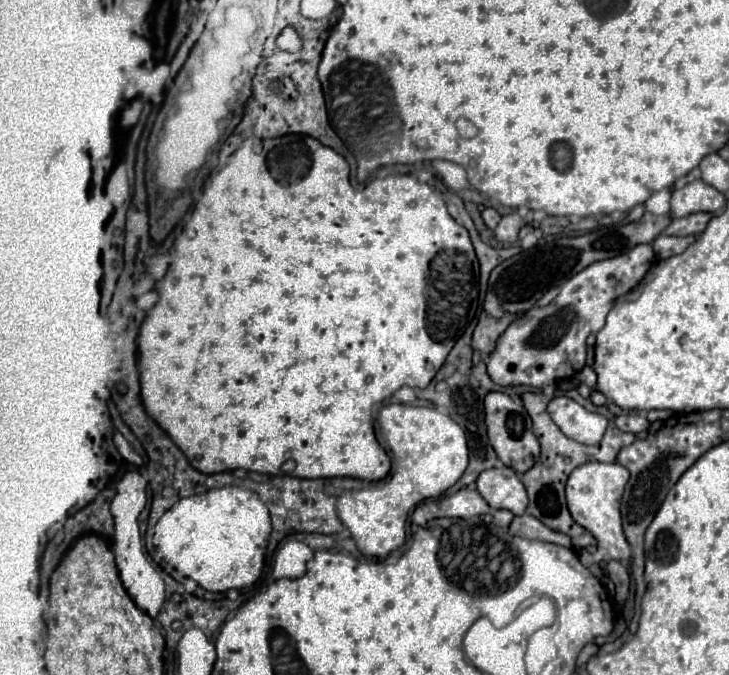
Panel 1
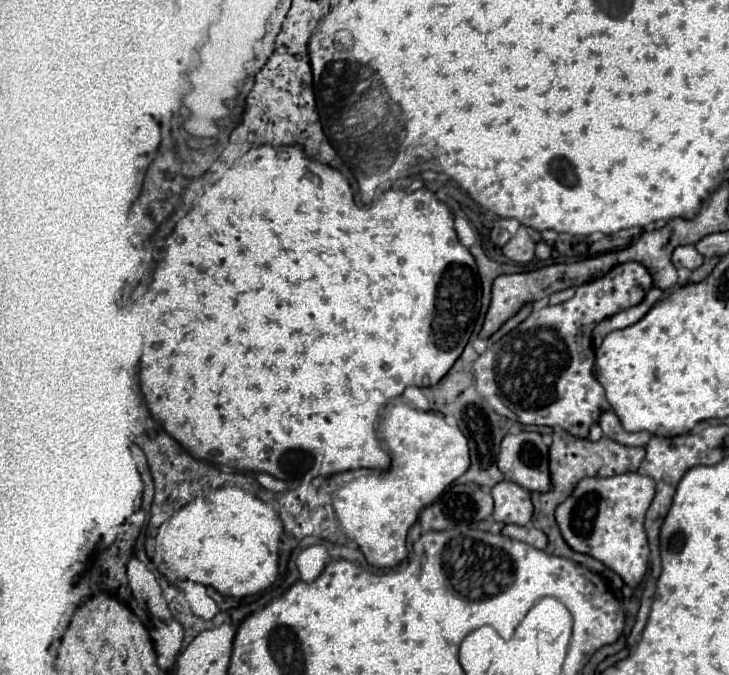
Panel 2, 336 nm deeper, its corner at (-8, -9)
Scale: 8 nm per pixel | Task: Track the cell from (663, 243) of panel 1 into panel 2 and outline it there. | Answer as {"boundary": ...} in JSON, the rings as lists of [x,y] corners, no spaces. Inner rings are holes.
{"boundary":[[[681,245],[673,251],[673,265],[677,269],[687,267],[687,269],[697,269],[705,263],[705,257],[701,253],[697,253],[697,249],[693,245]]]}

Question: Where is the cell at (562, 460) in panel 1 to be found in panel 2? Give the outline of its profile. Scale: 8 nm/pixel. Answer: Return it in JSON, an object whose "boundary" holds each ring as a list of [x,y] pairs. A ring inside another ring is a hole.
{"boundary":[[[555,429],[553,431],[553,443],[549,447],[551,491],[545,491],[545,493],[533,491],[531,493],[531,501],[535,505],[535,513],[533,513],[533,521],[531,523],[549,537],[549,545],[547,545],[545,551],[551,553],[551,555],[557,555],[557,557],[571,559],[571,561],[575,561],[579,565],[585,565],[587,569],[591,569],[595,573],[601,573],[605,567],[595,557],[577,553],[577,551],[569,549],[569,545],[565,545],[565,541],[561,537],[561,531],[557,529],[557,521],[555,521],[553,513],[555,513],[557,505],[561,505],[561,501],[565,501],[565,497],[569,497],[569,493],[575,489],[579,479],[583,479],[583,477],[611,477],[611,475],[617,475],[617,473],[637,471],[637,467],[641,465],[643,457],[645,457],[645,449],[643,447],[625,447],[621,443],[609,441],[609,437],[601,437],[597,443],[593,443],[589,439],[573,437],[571,433],[565,433],[563,429]]]}

